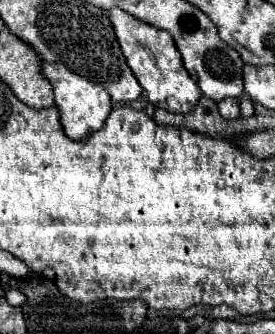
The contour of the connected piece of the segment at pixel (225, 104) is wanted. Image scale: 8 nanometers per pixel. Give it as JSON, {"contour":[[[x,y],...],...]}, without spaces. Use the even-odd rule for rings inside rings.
{"contour":[[[226,98],[218,102],[218,110],[226,120],[238,118],[240,116],[240,100],[238,98]]]}

